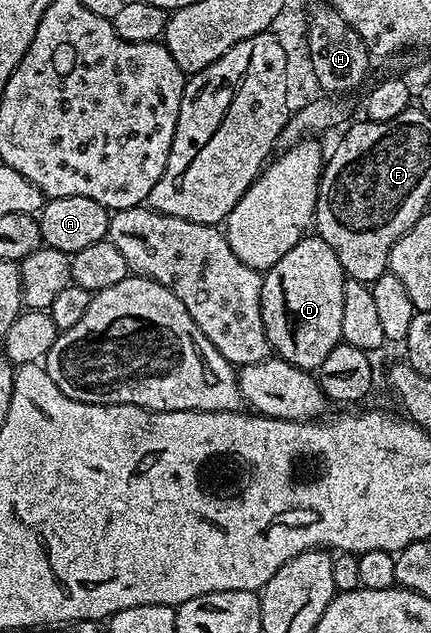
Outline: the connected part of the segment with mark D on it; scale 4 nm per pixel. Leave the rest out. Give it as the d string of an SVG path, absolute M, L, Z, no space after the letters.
M318 234L305 235L294 246L294 250L286 250L274 266L263 273L264 281L260 287L260 305L262 306L262 322L266 326L268 347L279 359L290 362L299 368L319 370L322 362L326 362L326 354L341 343L342 334L342 290L345 275L342 262L338 262L338 254L326 246L326 242Z

